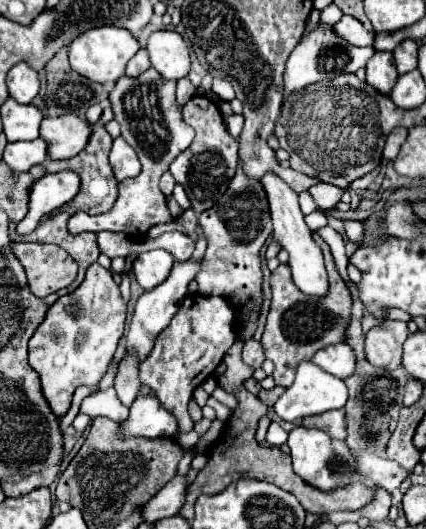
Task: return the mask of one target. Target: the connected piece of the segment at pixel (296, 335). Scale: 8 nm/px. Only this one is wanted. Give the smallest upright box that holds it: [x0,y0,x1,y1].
[262,235,352,387]

